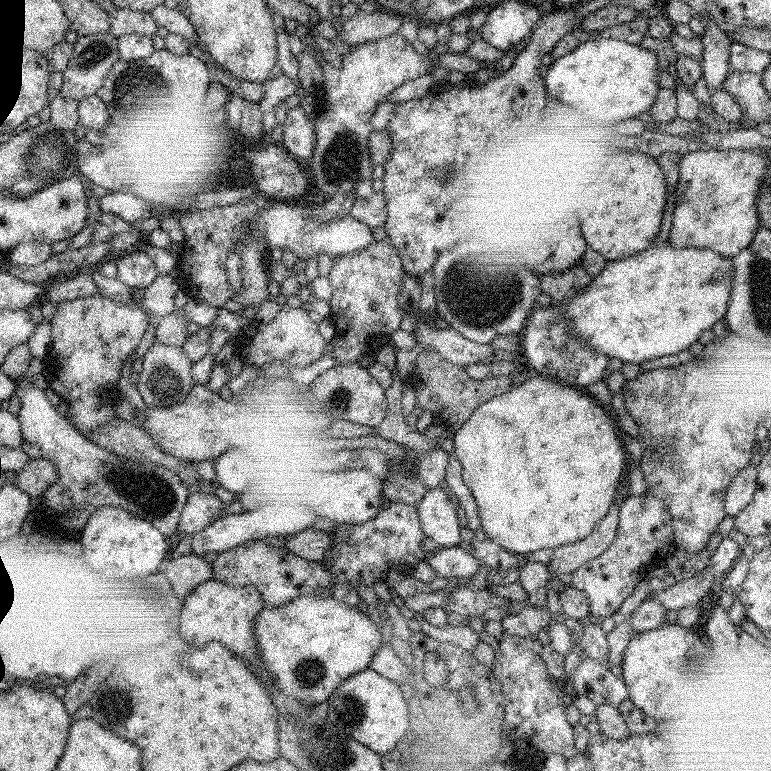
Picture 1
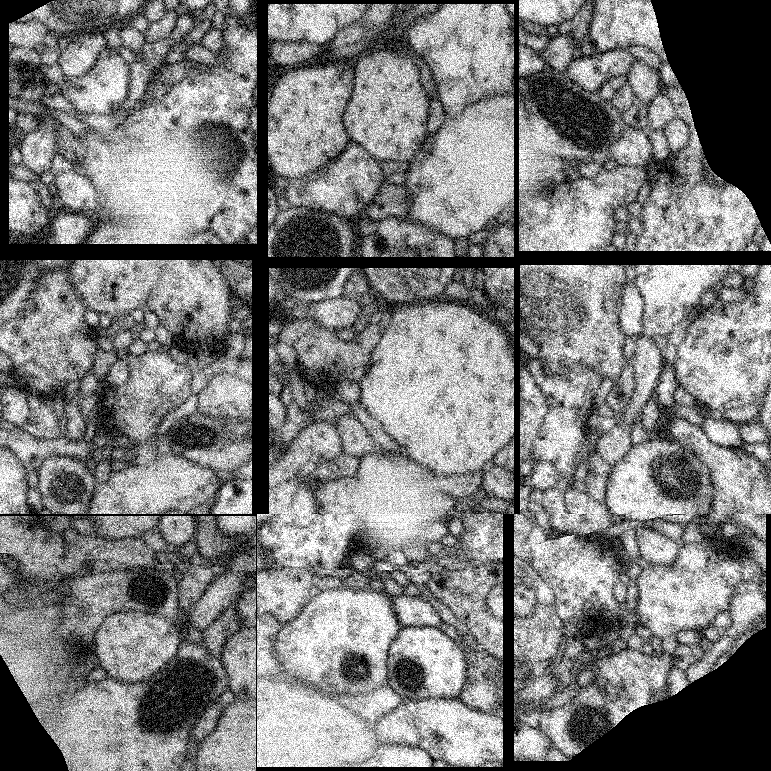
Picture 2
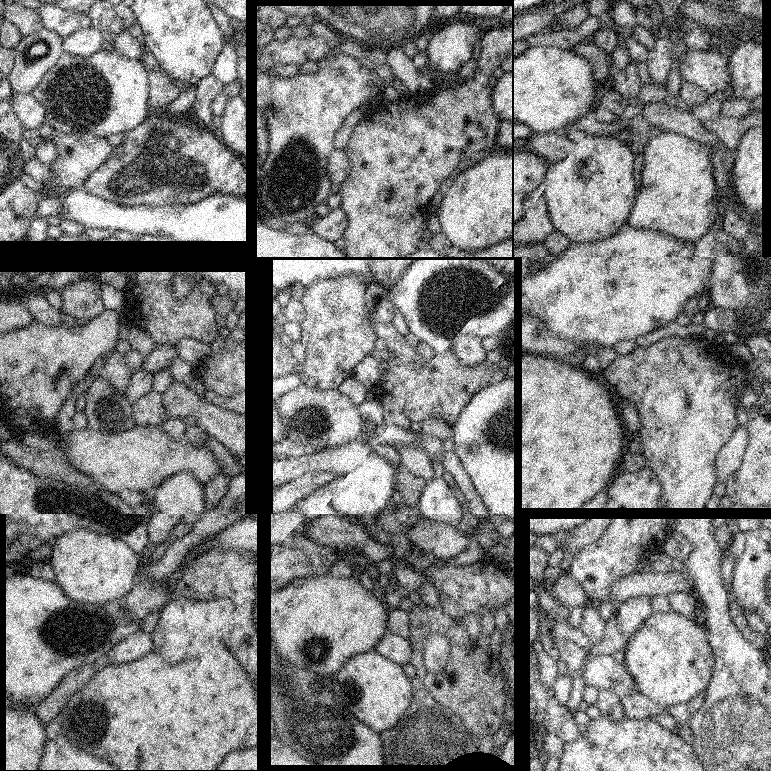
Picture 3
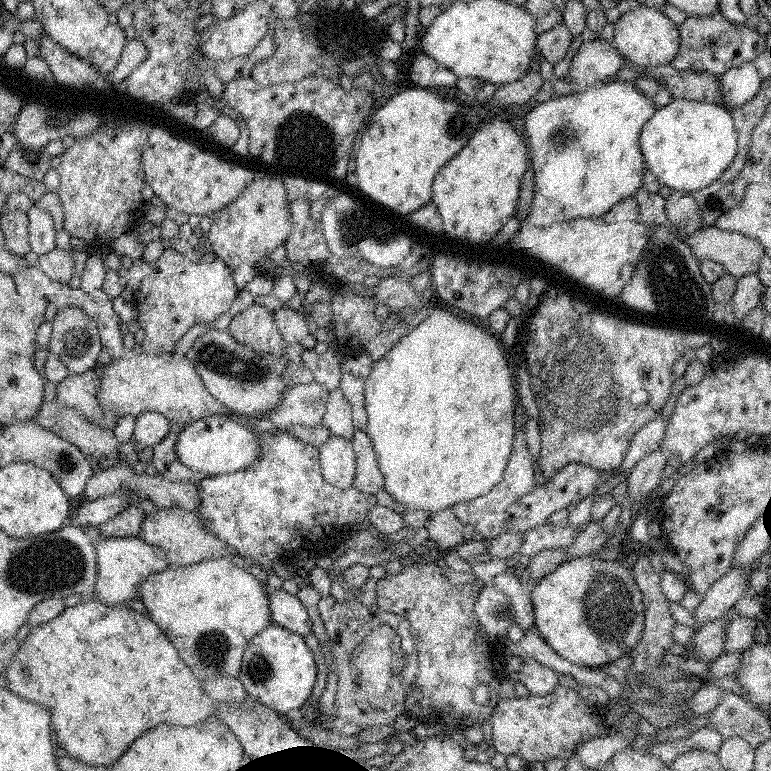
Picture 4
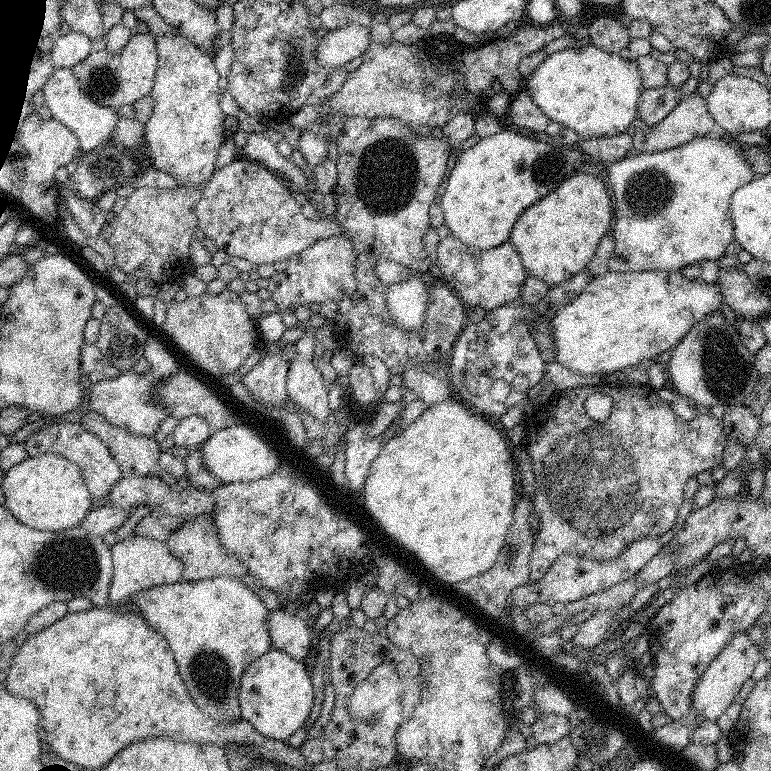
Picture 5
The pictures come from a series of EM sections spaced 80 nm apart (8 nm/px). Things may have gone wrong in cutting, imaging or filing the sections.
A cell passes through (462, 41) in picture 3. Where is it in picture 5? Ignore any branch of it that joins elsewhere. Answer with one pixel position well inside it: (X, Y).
(488, 11)

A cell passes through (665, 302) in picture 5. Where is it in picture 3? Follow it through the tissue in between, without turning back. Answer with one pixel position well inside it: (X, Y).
(613, 289)

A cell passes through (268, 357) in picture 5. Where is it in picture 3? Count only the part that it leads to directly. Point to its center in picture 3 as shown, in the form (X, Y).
(329, 417)

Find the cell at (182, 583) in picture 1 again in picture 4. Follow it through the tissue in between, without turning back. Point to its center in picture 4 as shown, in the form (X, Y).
(129, 523)

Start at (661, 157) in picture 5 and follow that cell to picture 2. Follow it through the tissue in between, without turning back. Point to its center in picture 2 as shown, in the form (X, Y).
(470, 44)

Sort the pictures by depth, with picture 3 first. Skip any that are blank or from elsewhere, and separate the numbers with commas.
3, 1, 2, 4, 5

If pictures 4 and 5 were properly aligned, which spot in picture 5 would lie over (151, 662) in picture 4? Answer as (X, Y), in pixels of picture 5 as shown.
(152, 673)

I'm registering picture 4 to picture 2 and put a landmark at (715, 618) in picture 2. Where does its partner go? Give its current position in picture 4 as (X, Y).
(551, 762)

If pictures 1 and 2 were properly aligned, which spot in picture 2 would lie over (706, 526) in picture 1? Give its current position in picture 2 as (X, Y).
(615, 346)

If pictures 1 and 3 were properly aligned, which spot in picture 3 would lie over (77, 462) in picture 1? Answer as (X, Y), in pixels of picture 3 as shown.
(26, 496)

